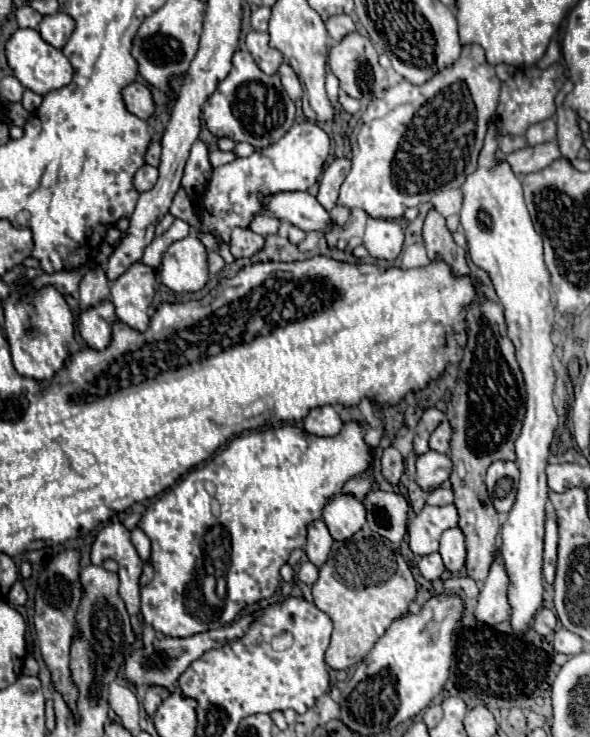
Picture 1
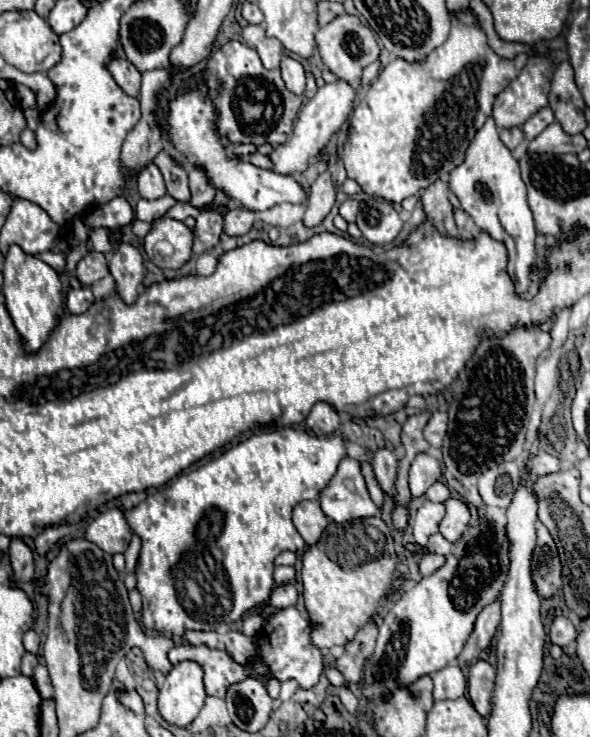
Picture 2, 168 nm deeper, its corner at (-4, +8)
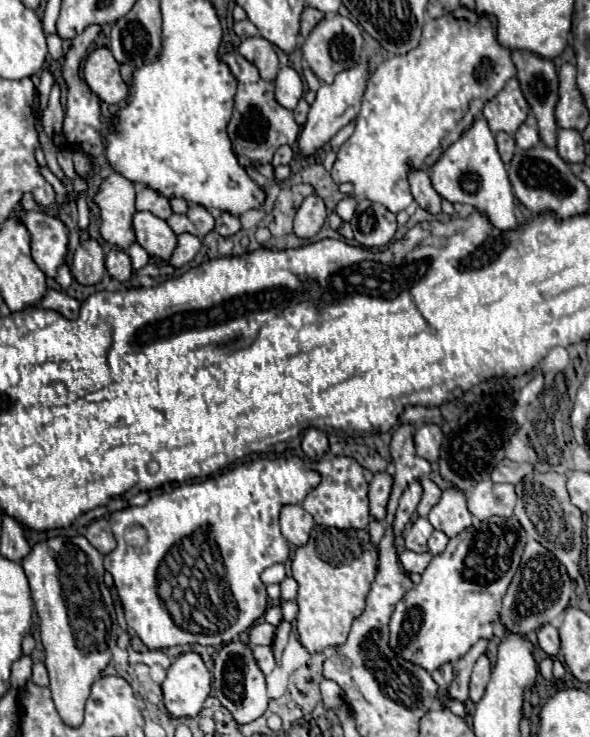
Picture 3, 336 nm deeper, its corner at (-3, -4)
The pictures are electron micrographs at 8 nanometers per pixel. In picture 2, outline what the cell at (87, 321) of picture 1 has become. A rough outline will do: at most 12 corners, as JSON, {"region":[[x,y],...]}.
{"region":[[90,288],[66,294],[70,314],[84,314],[96,298]]}

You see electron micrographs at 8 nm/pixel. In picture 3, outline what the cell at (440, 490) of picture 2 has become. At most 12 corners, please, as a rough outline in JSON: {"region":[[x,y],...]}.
{"region":[[429,478],[419,480],[423,496],[417,506],[419,516],[439,502],[441,490]]}

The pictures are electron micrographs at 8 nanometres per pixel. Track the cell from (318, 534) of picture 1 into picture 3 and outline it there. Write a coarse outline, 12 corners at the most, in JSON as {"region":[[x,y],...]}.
{"region":[[299,504],[281,508],[281,534],[303,546],[313,516]]}

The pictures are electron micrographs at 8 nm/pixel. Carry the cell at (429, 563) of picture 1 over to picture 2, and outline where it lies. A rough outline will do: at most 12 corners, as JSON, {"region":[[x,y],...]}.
{"region":[[434,534],[426,544],[432,554],[448,554],[452,544],[442,534]]}

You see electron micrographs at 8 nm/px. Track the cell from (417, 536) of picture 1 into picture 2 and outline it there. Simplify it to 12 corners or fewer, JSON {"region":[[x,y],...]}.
{"region":[[430,502],[418,508],[414,540],[426,546],[438,532],[446,512],[444,504]]}

